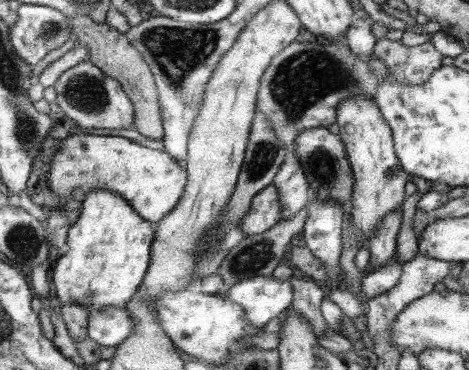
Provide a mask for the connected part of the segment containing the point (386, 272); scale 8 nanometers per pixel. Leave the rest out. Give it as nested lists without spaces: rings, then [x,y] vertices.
[[[395,260],[374,271],[365,272],[365,278],[361,282],[361,296],[372,299],[389,292],[398,283],[400,275],[402,264]]]

